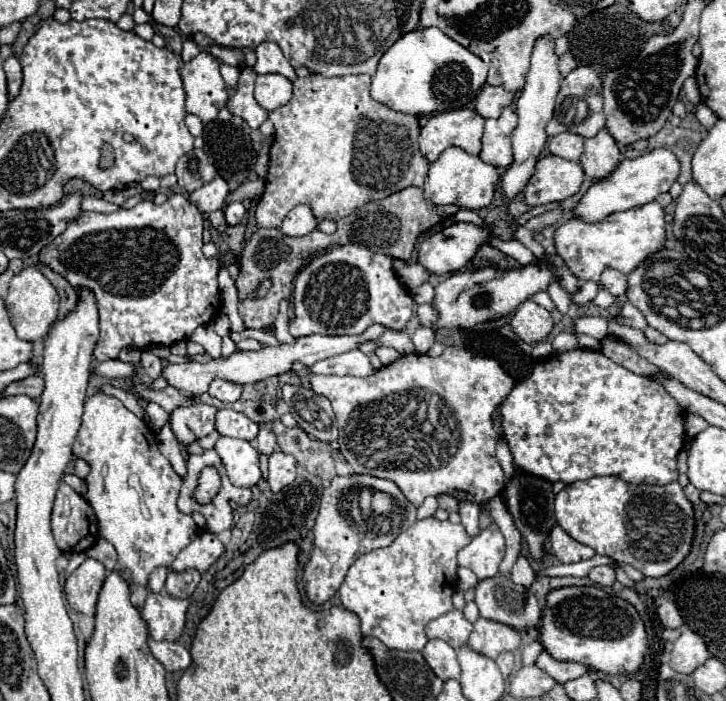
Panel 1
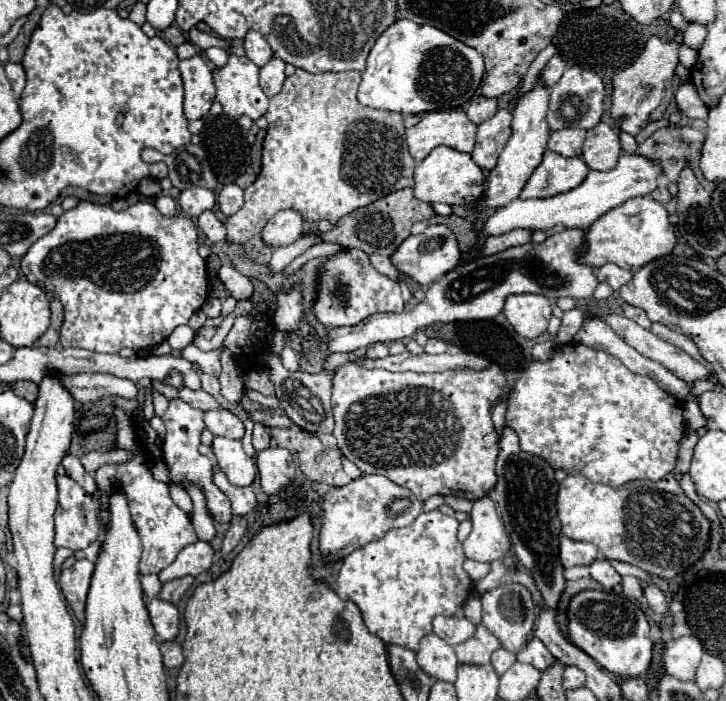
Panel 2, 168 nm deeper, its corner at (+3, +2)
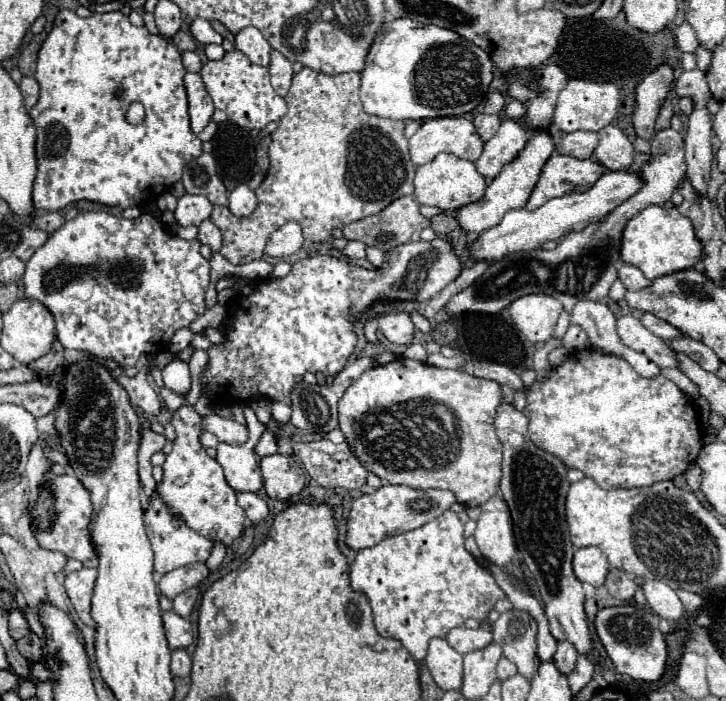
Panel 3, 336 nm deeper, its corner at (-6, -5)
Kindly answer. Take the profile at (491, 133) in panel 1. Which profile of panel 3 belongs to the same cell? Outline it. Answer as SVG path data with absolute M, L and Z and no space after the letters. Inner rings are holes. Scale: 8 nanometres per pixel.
M512 118L504 120L498 132L484 144L482 156L476 160L478 172L488 180L496 178L502 172L504 164L512 162L516 154L526 146L526 142L528 130L524 128L524 124Z

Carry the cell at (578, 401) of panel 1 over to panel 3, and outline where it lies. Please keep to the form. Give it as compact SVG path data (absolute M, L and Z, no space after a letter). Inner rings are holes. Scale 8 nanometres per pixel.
M596 350L574 352L564 364L554 368L546 380L536 380L528 392L524 416L528 416L528 436L538 448L552 452L566 468L584 472L604 490L642 488L674 480L678 474L686 472L702 448L702 432L694 402L680 392L674 382L662 374L656 378L642 378L626 360Z

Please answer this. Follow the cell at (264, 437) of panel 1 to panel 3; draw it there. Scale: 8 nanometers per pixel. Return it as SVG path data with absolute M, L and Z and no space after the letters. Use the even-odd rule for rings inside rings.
M266 430L264 434L262 434L262 438L260 438L260 442L256 444L256 454L258 456L270 456L270 454L276 454L276 438L274 438L274 434L270 432L270 430Z

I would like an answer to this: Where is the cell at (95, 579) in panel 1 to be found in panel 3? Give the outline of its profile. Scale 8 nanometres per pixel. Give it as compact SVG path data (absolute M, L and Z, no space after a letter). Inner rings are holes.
M82 568L80 572L72 572L66 576L66 592L68 592L68 598L72 602L72 606L76 608L80 620L94 628L94 620L90 616L90 600L92 600L92 592L94 592L94 582L96 582L96 576L98 576L98 570L96 568Z

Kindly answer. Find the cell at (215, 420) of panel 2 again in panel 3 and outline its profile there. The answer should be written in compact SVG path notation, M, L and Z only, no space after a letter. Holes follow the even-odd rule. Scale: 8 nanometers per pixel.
M218 414L204 418L204 430L212 432L220 442L226 444L244 444L248 440L248 428L230 418L222 418Z

